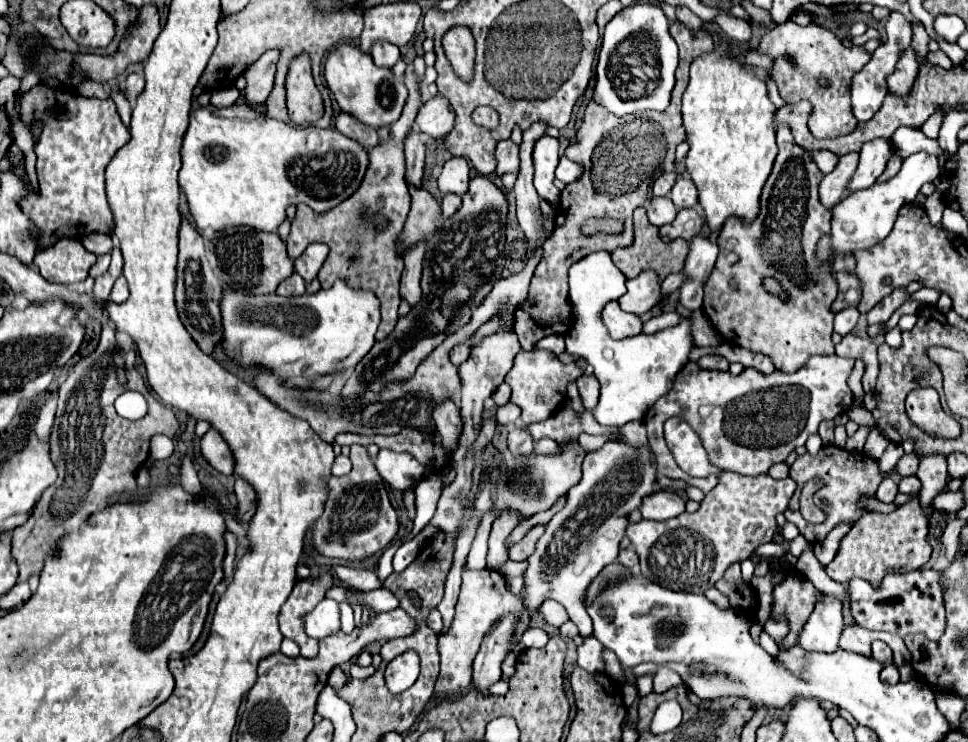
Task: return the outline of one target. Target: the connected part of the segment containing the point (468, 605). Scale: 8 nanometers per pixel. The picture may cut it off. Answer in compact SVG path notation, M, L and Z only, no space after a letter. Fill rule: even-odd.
M490 568L464 570L454 624L452 624L448 634L438 636L438 650L440 650L440 676L436 682L438 692L442 692L442 694L454 692L454 696L460 696L462 690L468 688L468 684L472 680L472 660L474 660L474 656L482 644L484 634L500 616L504 616L508 612L522 612L522 620L516 626L516 634L514 634L514 640L518 640L530 622L528 614L524 612L522 596L514 596L506 588L506 580L496 570L490 570Z

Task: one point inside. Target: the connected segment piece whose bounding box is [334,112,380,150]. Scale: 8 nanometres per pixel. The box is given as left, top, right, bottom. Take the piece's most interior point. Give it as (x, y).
(349, 126)

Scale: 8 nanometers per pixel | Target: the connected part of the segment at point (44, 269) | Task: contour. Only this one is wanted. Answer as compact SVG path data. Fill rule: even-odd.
M76 238L56 240L52 248L40 250L34 258L40 276L54 284L82 282L94 262L96 254L88 252Z

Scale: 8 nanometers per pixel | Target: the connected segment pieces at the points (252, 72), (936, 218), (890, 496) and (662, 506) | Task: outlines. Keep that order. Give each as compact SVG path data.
M268 50L262 54L258 62L246 68L248 86L244 90L244 96L250 106L258 106L266 102L268 92L272 92L272 80L276 74L278 58L280 58L280 50Z
M935 191L932 195L927 197L925 203L925 210L928 214L930 223L932 225L937 225L942 219L943 211L946 207L946 204L943 203L942 195L940 192Z
M884 478L876 490L876 498L880 502L894 502L896 494L898 494L898 484L894 478Z
M660 490L660 492L644 498L644 502L640 506L640 512L646 520L658 520L658 522L676 518L684 510L686 510L686 500L672 490Z

